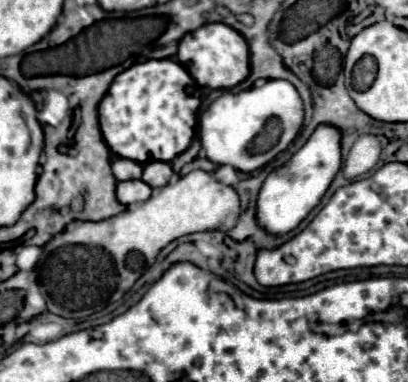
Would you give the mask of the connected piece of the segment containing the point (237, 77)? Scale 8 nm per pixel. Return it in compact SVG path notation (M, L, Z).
M207 23L187 33L179 43L177 57L197 85L205 89L231 89L249 75L249 45L239 31L225 23Z

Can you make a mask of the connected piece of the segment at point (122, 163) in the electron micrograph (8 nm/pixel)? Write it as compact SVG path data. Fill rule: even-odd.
M113 157L113 175L117 181L129 181L129 179L141 179L143 167L137 161L129 161L123 157Z

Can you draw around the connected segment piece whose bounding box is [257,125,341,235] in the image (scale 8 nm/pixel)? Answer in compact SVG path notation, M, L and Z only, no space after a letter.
M319 125L309 141L281 167L267 175L257 197L257 223L271 235L283 235L295 229L329 189L341 167L341 133L337 127Z

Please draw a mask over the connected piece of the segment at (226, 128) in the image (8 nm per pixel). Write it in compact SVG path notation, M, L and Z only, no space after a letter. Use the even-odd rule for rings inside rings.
M269 79L261 87L223 93L201 113L203 155L217 165L255 171L275 159L297 137L303 125L303 103L297 89L285 79Z

